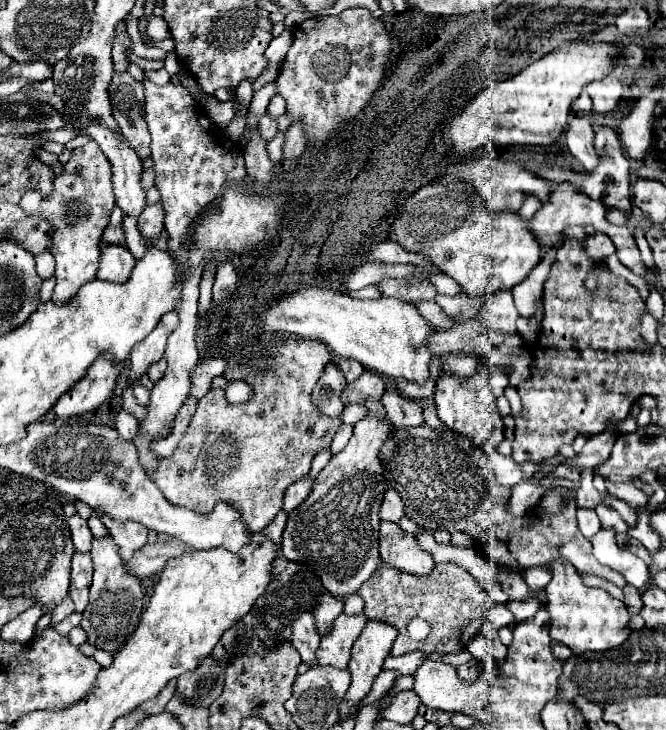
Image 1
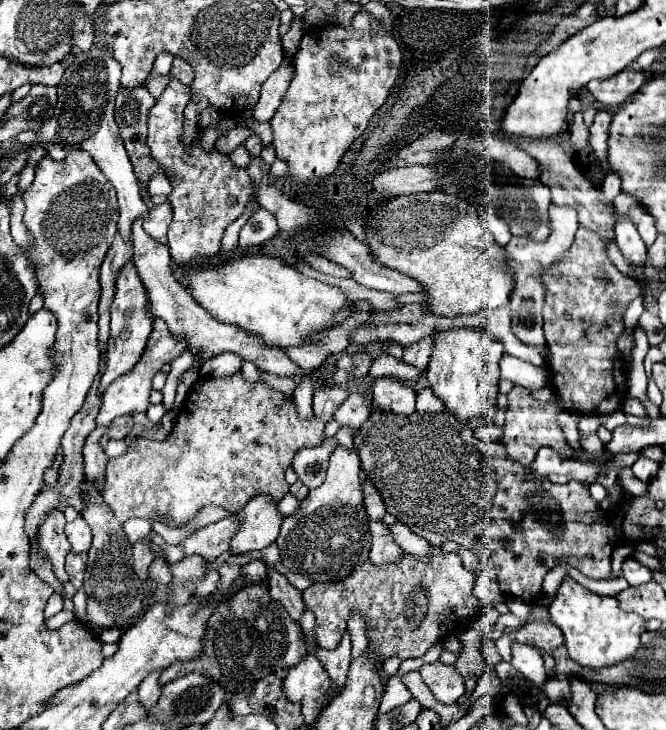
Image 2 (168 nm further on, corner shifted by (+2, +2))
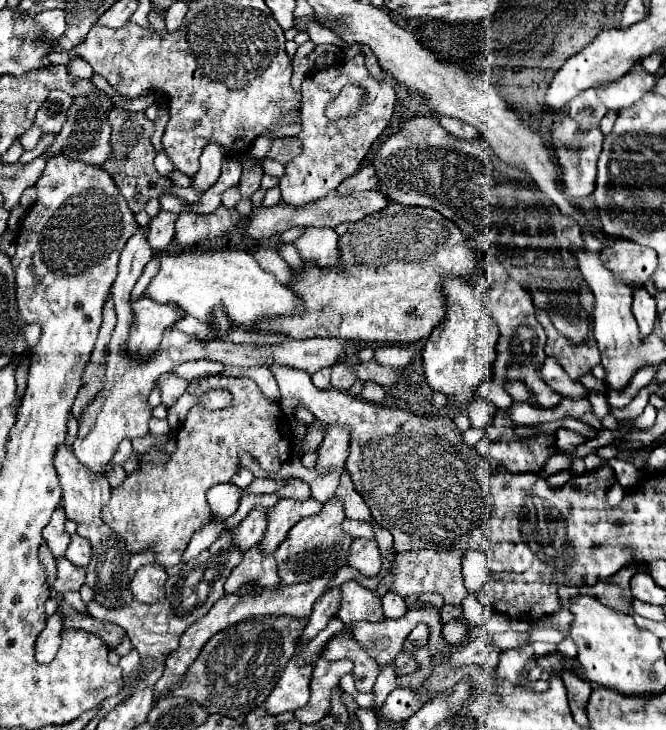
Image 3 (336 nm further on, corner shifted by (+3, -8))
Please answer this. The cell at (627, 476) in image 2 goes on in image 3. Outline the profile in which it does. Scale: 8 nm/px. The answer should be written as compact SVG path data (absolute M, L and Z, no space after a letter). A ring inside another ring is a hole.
M560 427L555 435L559 454L564 456L572 455L575 448L587 440L586 437L567 427Z

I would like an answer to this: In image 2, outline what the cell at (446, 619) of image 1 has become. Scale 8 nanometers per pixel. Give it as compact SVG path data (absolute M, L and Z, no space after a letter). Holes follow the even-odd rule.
M433 546L427 558L403 554L399 564L373 566L371 562L363 562L363 566L339 582L315 582L303 592L303 602L317 618L315 640L317 646L325 650L337 648L347 632L347 624L333 624L333 620L345 622L353 610L359 610L367 624L369 656L375 660L375 666L381 668L391 656L401 660L419 658L447 634L469 628L471 620L475 620L483 608L473 592L473 584L475 576L463 568L457 554L445 554L439 546ZM415 588L429 590L429 610L421 624L407 616Z

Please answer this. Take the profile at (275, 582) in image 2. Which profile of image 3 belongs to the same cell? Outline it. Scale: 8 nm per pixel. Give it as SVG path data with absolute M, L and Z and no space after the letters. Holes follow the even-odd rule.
M254 544L248 552L244 552L242 564L238 564L234 572L228 576L224 590L238 592L244 584L256 584L266 588L280 586L280 576L276 572L274 556L262 556L262 552L258 550L258 544Z

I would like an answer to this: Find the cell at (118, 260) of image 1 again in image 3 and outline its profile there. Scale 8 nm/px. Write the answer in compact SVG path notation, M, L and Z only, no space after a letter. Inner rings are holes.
M148 296L130 300L130 308L134 312L134 320L126 342L126 356L132 360L148 358L158 348L164 330L184 314L176 304L160 304Z

